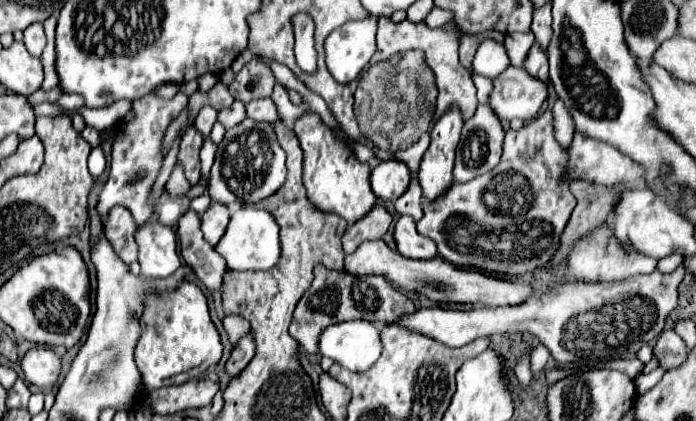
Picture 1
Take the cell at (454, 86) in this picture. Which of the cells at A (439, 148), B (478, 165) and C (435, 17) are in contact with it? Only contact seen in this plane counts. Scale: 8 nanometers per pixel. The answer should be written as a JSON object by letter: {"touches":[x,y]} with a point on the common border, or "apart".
{"A":{"touches":[459,110]},"B":{"touches":[472,114]},"C":{"touches":[436,27]}}

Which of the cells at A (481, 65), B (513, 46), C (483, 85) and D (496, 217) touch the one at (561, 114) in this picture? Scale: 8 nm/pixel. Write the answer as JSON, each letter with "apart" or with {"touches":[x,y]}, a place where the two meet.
{"A":"apart","B":"apart","C":"apart","D":{"touches":[553,132]}}

